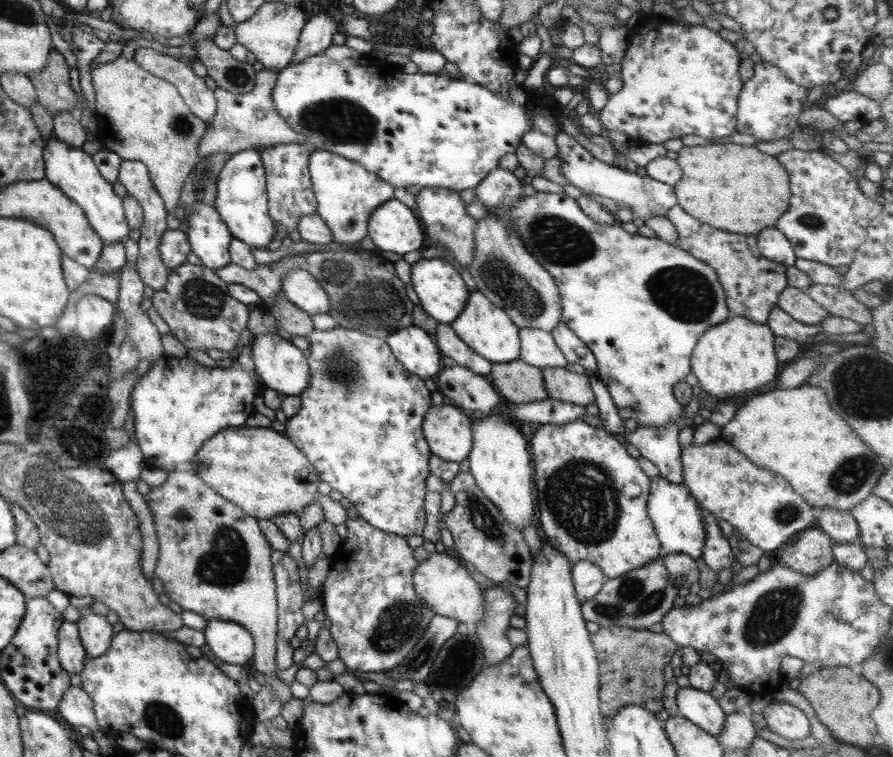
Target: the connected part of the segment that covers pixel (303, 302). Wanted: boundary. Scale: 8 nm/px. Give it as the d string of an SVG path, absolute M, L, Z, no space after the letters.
M297 266L283 276L283 295L310 317L328 314L328 293L304 267Z

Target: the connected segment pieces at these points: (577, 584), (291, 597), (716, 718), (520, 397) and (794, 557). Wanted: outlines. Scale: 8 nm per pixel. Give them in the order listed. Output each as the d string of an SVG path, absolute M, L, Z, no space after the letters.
M586 560L572 565L571 573L576 597L582 607L598 595L608 580L598 566Z
M272 550L271 555L272 571L274 575L274 582L276 584L277 594L277 654L276 654L276 668L286 670L295 663L293 662L293 654L295 649L290 646L290 640L294 638L294 633L302 624L306 624L307 620L302 613L302 606L304 606L302 584L300 583L300 576L298 575L298 564L291 558L288 553Z
M680 687L676 695L678 714L712 736L718 736L727 714L709 692L692 687Z
M520 358L512 362L491 363L488 377L497 391L516 405L523 406L549 397L542 369Z
M819 528L805 530L798 541L782 554L784 566L812 576L835 563L833 541Z

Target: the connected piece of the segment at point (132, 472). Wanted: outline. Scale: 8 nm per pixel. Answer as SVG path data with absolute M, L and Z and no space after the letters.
M131 440L121 449L113 450L103 463L103 468L111 472L121 483L140 478L145 460L139 445Z

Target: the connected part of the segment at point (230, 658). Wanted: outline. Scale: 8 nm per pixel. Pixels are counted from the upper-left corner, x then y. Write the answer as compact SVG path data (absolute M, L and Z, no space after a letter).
M210 619L203 632L205 644L210 646L216 659L226 664L243 667L254 657L253 636L241 624L222 619Z

